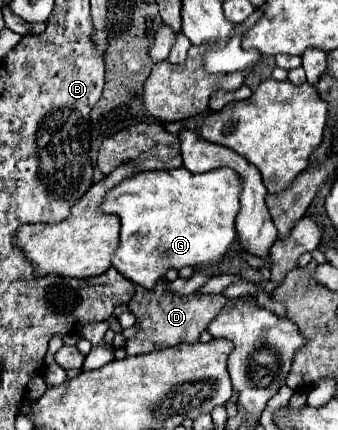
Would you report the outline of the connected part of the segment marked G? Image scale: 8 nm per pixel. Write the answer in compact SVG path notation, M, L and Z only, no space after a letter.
M185 167L173 171L141 171L127 183L111 189L103 201L107 213L115 213L121 219L121 245L113 255L113 267L129 281L153 289L155 281L163 279L169 269L181 267L205 267L217 265L229 251L237 237L235 217L241 209L239 193L243 191L241 177L233 169L215 169L201 175L187 171Z

